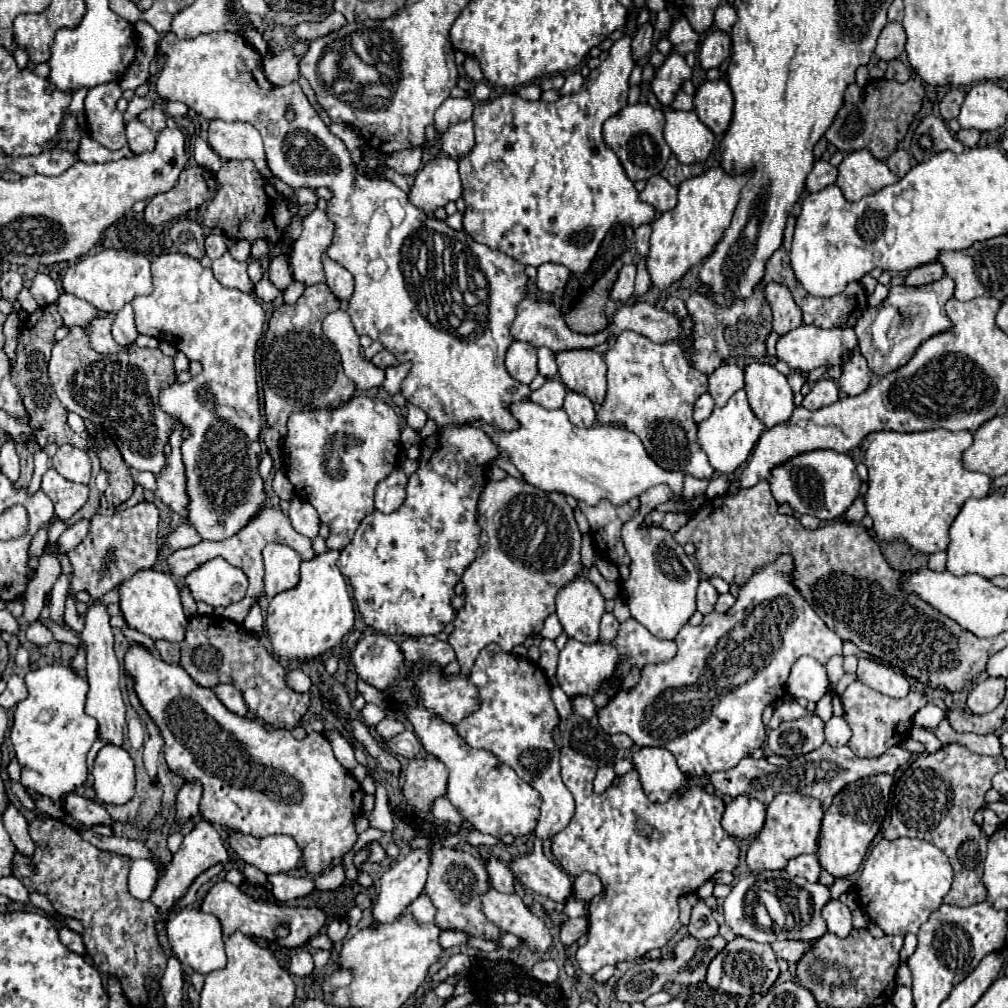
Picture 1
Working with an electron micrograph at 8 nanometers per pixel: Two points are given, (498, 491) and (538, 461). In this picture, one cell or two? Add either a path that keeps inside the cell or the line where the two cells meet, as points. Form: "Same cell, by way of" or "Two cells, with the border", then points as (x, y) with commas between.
Two cells, with the border (522, 479), (527, 484), (532, 484), (535, 488), (540, 488), (545, 492), (560, 492), (566, 497)

